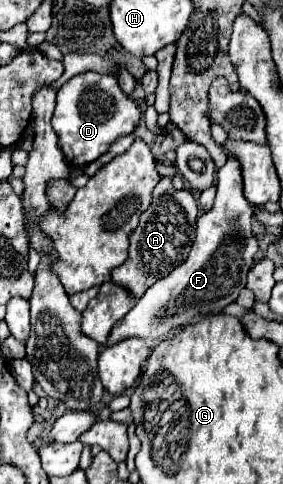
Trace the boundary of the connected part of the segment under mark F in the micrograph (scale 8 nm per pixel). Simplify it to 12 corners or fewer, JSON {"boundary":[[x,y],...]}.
{"boundary":[[236,158],[186,262],[104,346],[164,338],[236,302],[258,240]]}

